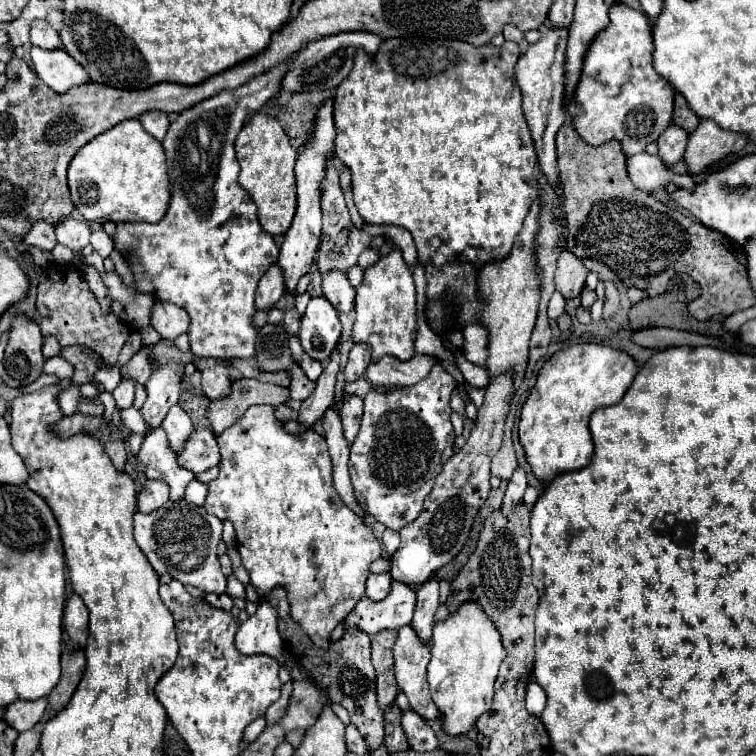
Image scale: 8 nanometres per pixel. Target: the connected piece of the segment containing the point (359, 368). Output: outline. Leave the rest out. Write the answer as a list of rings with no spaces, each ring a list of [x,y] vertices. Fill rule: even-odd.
[[[354,343],[348,355],[348,363],[344,367],[344,377],[348,381],[356,381],[358,377],[364,375],[366,367],[372,361],[372,351],[368,351],[368,347],[364,347],[364,343]]]

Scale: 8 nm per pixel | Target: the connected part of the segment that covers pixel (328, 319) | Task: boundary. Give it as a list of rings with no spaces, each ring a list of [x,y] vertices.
[[[312,297],[300,325],[302,349],[312,359],[324,361],[328,359],[332,347],[338,343],[340,331],[342,325],[338,319],[338,311],[332,307],[332,303],[324,297]]]

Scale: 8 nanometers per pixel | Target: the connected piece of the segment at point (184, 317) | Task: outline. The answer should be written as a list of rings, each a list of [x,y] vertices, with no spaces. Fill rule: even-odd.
[[[156,301],[152,311],[152,327],[168,341],[174,341],[178,335],[188,333],[188,313],[172,303]]]

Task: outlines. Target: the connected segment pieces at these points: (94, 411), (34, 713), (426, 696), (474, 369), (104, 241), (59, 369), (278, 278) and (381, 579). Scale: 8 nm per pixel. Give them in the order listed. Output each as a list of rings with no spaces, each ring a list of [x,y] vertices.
[[[80,399],[80,405],[78,405],[78,409],[88,415],[100,415],[100,407],[102,405],[98,399]]]
[[[36,699],[36,701],[14,701],[6,707],[4,711],[4,721],[14,727],[18,733],[24,733],[32,729],[46,707],[46,699]]]
[[[402,627],[394,645],[394,671],[398,687],[406,693],[412,711],[424,719],[440,719],[440,709],[434,705],[426,681],[428,661],[430,649],[418,639],[412,627]]]
[[[456,357],[456,361],[458,361],[458,367],[460,367],[468,385],[472,385],[472,387],[486,387],[488,385],[488,373],[484,371],[484,367],[472,365],[464,357]]]
[[[94,231],[92,237],[90,237],[90,243],[92,243],[92,247],[96,249],[96,253],[100,253],[104,259],[106,259],[106,257],[112,253],[112,249],[114,249],[112,239],[110,239],[104,231]]]
[[[52,357],[52,359],[46,359],[44,373],[54,375],[58,379],[70,379],[74,375],[74,367],[68,361],[64,361],[62,357]]]
[[[276,263],[264,273],[264,277],[258,283],[258,291],[256,291],[256,307],[258,309],[268,309],[274,307],[274,303],[284,295],[286,287],[284,287],[284,273],[280,271],[280,267],[276,267]]]
[[[368,575],[366,595],[372,601],[382,601],[390,593],[390,575]]]

